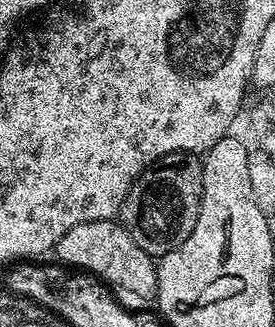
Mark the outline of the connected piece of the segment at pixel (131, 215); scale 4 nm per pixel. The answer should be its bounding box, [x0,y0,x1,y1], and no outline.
[119,153,202,259]

